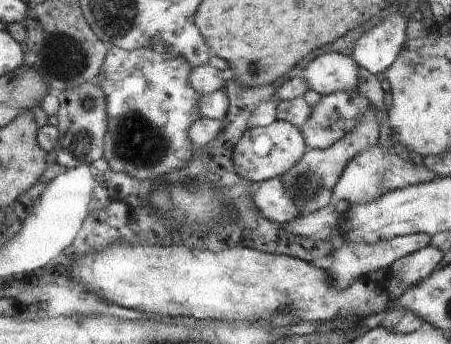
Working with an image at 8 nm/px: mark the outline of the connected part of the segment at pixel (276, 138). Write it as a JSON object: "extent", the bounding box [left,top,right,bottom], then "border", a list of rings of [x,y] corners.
{"extent":[230,120,308,186],"border":[[[275,120],[268,126],[254,127],[244,132],[230,152],[235,172],[256,186],[272,178],[278,178],[301,161],[308,145],[304,133],[293,123]]]}

